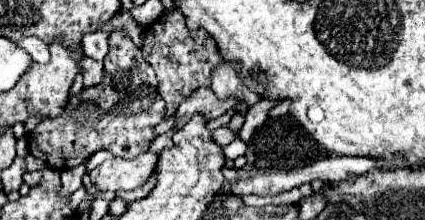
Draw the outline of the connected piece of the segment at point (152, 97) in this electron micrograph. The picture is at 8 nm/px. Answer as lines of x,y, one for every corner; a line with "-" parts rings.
120,30
110,36
110,52
104,58
104,78
100,84
92,88
84,88
80,94
70,96
70,100
64,106
64,112
56,118
42,120
30,134
28,148
30,154
36,158
44,158
46,164
54,170
66,170
74,168
82,162
86,162
94,152
98,150
110,150
114,156
122,158
134,158
140,152
146,152
150,148
150,142
156,138
154,126
164,120
166,104
156,92
156,76
152,72
152,66
142,58
140,48

